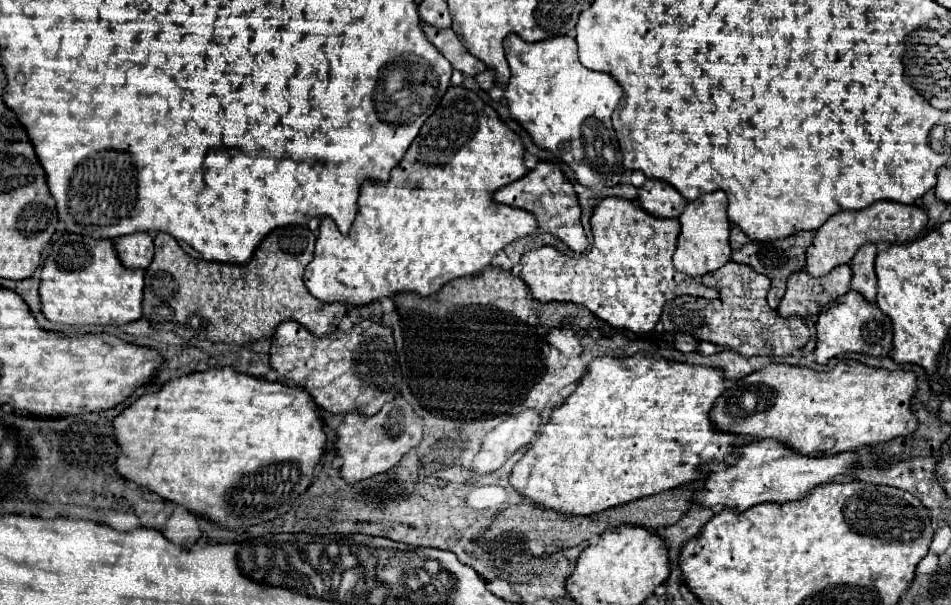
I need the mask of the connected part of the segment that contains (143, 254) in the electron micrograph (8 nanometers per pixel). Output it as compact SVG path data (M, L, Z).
M147 232L119 236L113 244L127 268L147 268L153 260L153 238Z

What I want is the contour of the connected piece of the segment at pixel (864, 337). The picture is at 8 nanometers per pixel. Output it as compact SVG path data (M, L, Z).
M849 290L843 294L837 304L821 308L817 318L817 348L815 360L827 364L829 358L847 354L847 352L865 352L873 356L887 356L893 350L893 322L883 314L875 304L867 302L859 292Z

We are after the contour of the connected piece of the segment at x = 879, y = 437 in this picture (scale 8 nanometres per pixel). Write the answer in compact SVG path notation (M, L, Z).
M841 360L833 370L819 372L803 366L769 364L735 384L717 400L713 408L713 424L723 432L753 438L777 438L801 454L839 454L867 444L879 444L897 436L913 434L919 420L911 410L911 400L917 392L917 376L909 370L873 368L859 360Z

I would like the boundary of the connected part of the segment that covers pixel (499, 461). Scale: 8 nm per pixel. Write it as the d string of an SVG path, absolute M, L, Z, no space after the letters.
M535 408L509 416L483 438L481 452L473 460L473 468L481 474L501 468L519 448L531 444L541 430L541 416Z

